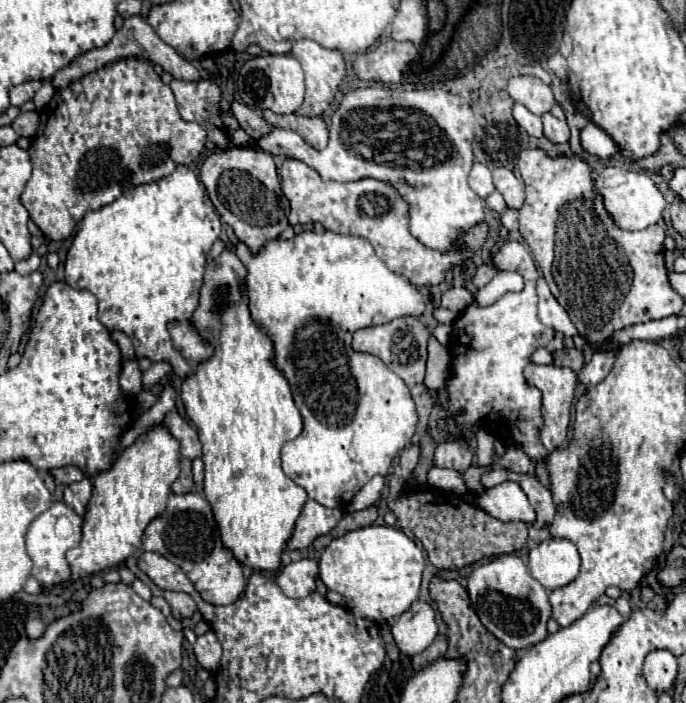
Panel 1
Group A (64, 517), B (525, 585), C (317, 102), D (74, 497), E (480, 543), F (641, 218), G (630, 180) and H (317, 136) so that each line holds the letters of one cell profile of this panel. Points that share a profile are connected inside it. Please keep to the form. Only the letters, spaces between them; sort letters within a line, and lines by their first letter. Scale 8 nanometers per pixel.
A
B
C
D
E
F G
H

